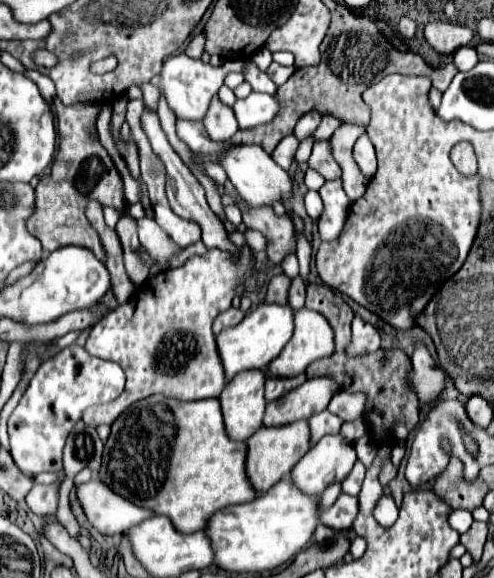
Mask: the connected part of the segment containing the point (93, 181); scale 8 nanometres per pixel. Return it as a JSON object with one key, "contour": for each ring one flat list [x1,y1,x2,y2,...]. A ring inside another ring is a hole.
{"contour":[[57,96,53,100,53,108,57,114,57,130,59,130,59,150,55,154,51,172,43,176,35,188,35,212,27,220,29,232,41,242,45,254,61,248,61,246,85,246,89,248,103,264,107,254,101,246,99,234,93,230,89,220,85,218,85,208,89,200,97,200,103,206,125,206,123,198,123,182,105,152,105,148,91,136,95,130,95,120,101,112,99,104,85,102,65,106]]}

